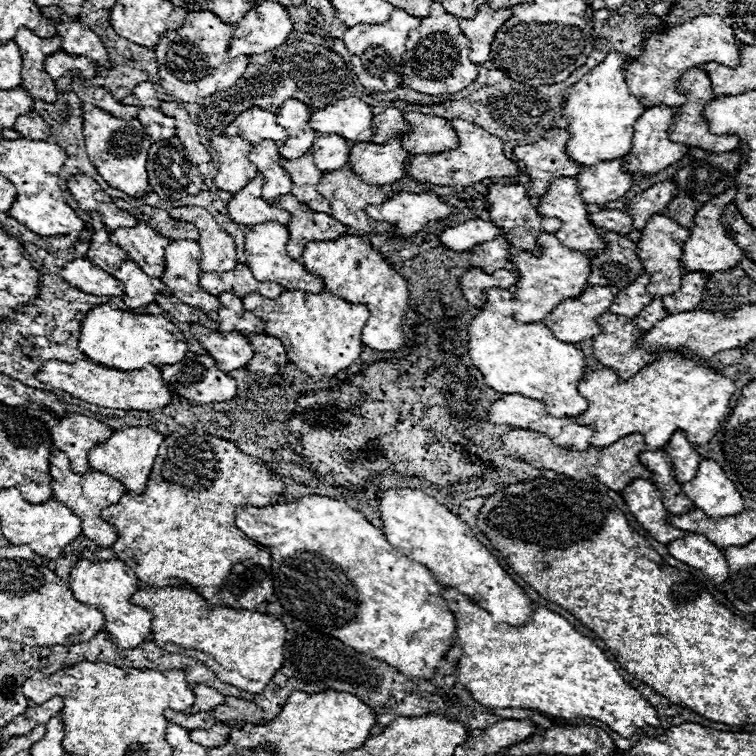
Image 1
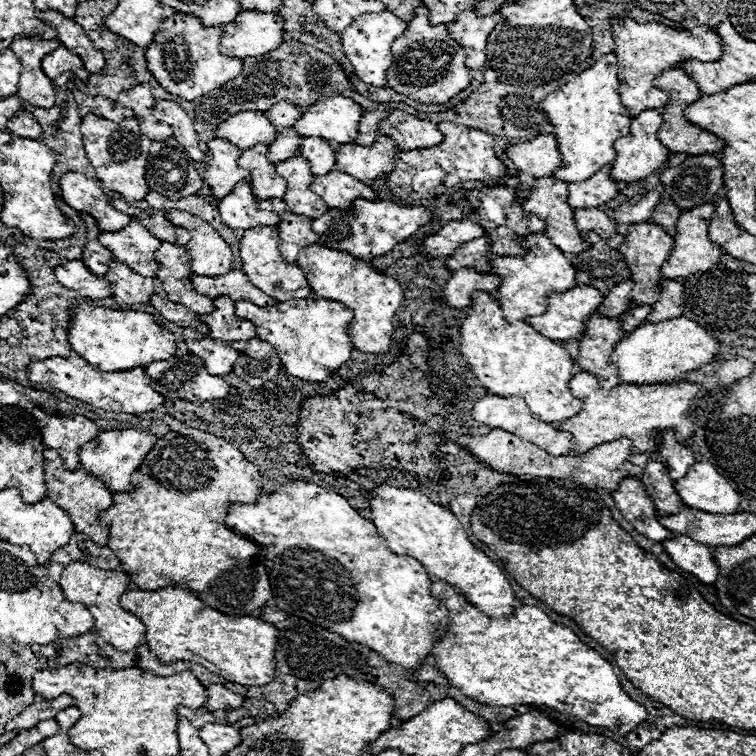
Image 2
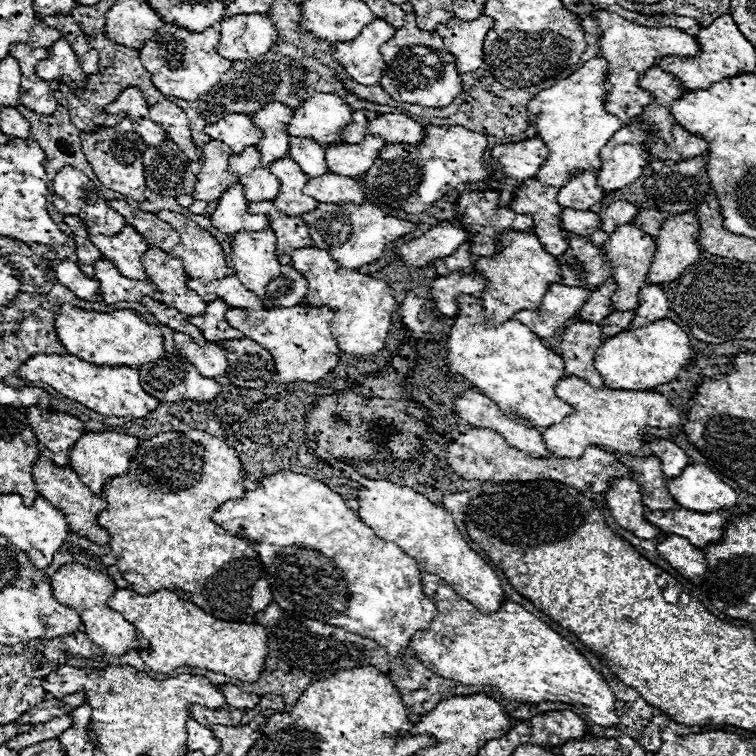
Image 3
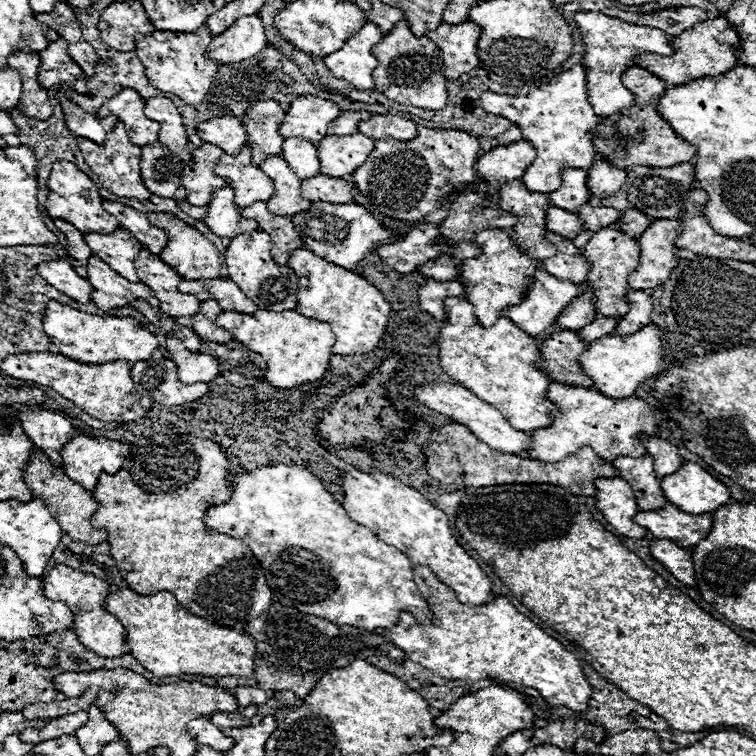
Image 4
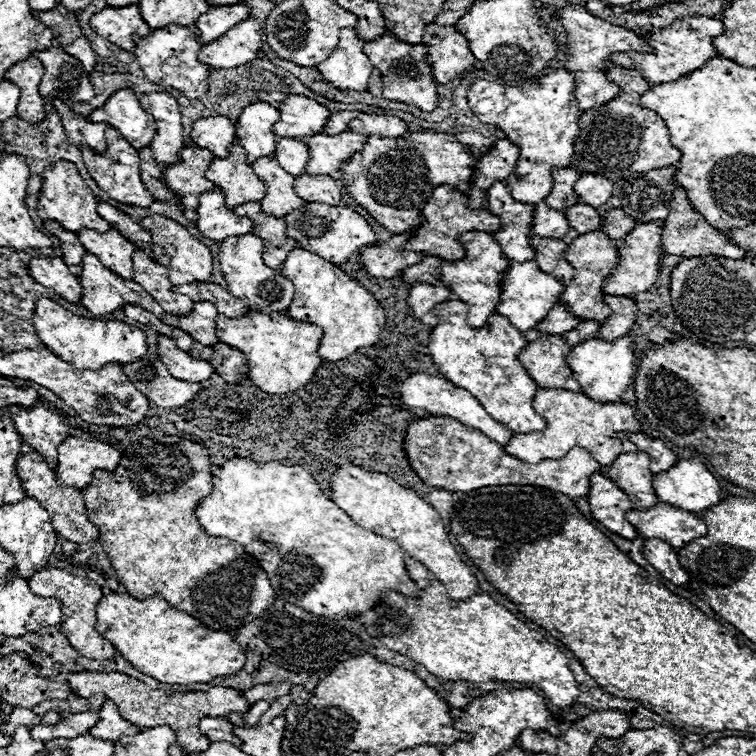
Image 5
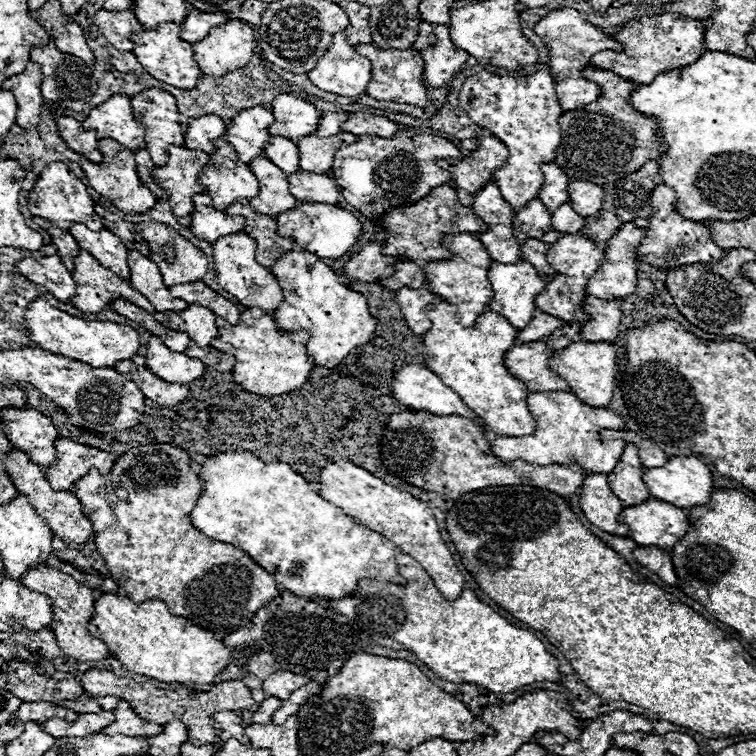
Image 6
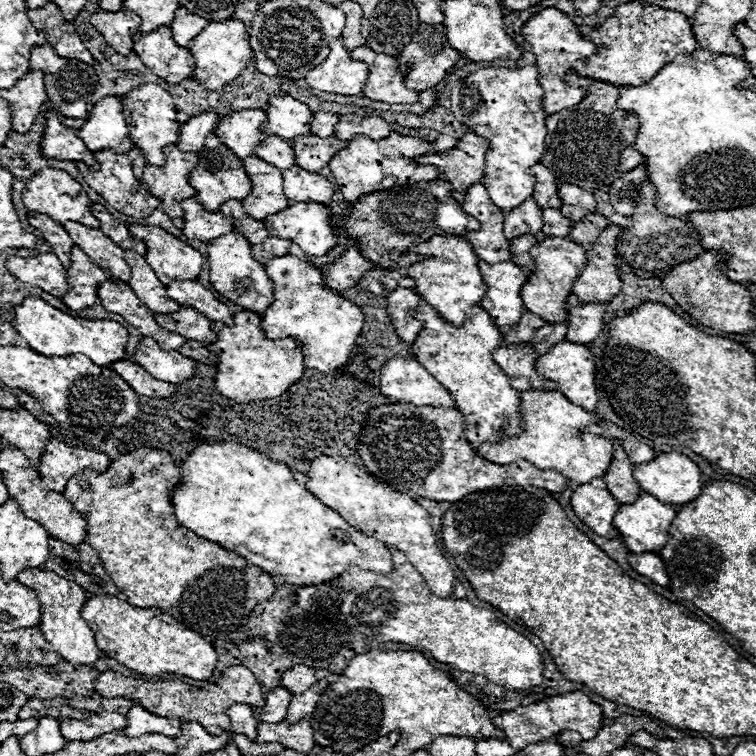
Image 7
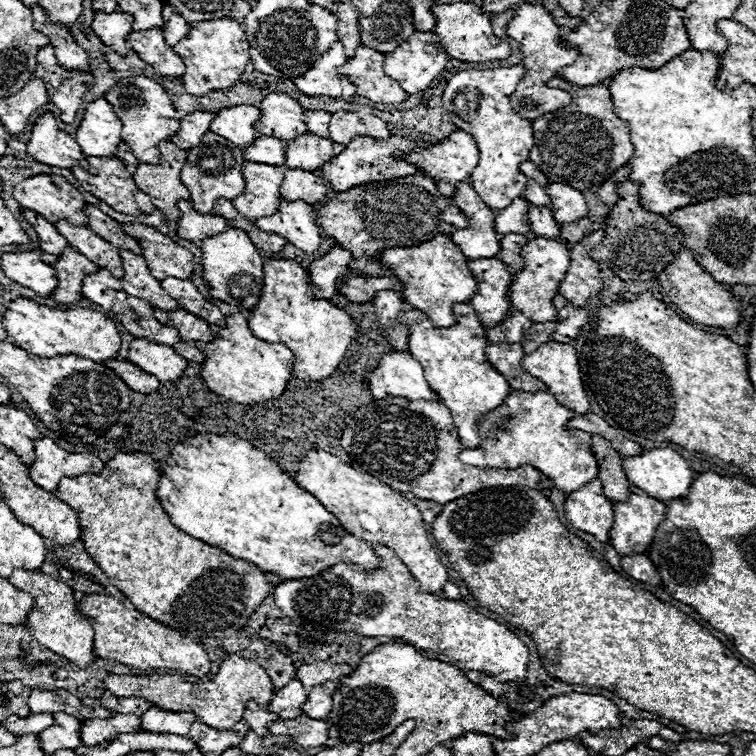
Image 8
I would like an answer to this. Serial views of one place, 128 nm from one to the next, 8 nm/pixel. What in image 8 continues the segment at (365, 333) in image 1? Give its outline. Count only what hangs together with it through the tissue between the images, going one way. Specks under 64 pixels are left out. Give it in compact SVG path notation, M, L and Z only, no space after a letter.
M266 260L264 288L260 300L248 312L248 328L256 338L268 344L282 342L292 350L292 378L316 382L328 378L338 368L358 330L344 310L328 300L314 300L308 292L310 284L306 282L306 270L300 264L292 260Z

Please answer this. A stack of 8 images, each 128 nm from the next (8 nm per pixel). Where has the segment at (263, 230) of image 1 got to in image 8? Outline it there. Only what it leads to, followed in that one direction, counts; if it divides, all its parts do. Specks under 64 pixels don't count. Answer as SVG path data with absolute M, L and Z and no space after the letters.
M228 228L226 232L220 232L220 236L210 236L208 240L202 240L200 250L204 268L202 278L210 286L210 296L242 310L250 310L258 302L264 286L264 260L260 252L256 252L252 240L248 240L248 236L238 228Z

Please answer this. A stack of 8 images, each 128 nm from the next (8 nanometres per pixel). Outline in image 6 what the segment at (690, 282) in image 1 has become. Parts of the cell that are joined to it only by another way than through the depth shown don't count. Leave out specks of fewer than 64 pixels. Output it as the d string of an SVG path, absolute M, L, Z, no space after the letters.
M592 296L582 298L582 308L588 320L580 328L580 336L586 342L610 342L618 336L622 310L614 300L600 300Z

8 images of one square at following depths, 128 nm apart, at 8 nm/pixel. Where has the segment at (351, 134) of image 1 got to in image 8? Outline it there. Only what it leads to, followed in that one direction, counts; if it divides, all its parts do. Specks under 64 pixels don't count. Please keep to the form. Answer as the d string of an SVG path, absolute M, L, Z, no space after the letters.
M272 92L264 96L260 106L260 120L254 122L254 128L264 136L274 136L288 142L300 134L306 134L302 116L304 108L294 98L282 92Z

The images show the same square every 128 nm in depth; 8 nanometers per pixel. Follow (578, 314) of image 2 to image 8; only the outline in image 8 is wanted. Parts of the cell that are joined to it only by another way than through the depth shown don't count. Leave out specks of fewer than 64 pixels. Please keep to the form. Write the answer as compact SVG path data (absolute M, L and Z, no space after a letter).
M496 258L468 260L466 264L478 282L478 292L472 296L472 300L468 300L468 304L476 310L482 326L492 328L510 312L506 292L512 282L512 274L508 272L506 264Z

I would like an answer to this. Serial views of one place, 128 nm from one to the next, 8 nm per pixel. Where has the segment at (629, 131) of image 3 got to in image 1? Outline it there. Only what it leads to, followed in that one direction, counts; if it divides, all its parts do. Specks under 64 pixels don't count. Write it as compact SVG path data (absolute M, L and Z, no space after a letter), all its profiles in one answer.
M652 106L648 108L640 120L636 120L634 126L634 140L632 140L632 150L628 152L628 156L622 158L622 170L630 172L630 174L642 174L642 176L650 176L656 174L660 170L664 170L666 166L678 162L684 154L686 154L686 146L684 144L676 144L668 140L668 128L672 124L672 108L668 106Z

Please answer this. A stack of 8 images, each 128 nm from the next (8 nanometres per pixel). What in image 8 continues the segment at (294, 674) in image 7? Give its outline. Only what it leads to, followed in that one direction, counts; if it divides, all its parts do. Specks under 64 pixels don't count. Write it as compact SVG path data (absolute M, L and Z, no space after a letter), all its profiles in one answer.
M314 662L314 664L304 664L298 668L296 678L300 678L300 682L306 688L324 684L328 680L340 680L348 674L354 672L354 666L350 664L336 664L336 662Z

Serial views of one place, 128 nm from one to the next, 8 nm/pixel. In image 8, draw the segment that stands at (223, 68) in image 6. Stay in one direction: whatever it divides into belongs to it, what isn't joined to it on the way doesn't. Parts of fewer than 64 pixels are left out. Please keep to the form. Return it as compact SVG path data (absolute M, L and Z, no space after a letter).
M224 18L224 20L210 20L208 24L194 24L188 36L174 46L174 52L184 56L186 64L180 82L184 84L188 94L196 96L204 96L212 90L224 90L224 88L228 90L230 86L234 86L234 82L238 82L244 66L250 60L248 48L250 44L246 32L242 30L242 24L236 20Z

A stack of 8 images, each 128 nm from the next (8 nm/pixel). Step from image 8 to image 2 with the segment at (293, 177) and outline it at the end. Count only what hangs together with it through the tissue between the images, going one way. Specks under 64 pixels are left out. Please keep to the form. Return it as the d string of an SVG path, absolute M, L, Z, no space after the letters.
M332 170L324 176L316 176L310 190L318 194L328 208L350 208L352 200L356 198L376 200L376 194L370 186L338 170Z

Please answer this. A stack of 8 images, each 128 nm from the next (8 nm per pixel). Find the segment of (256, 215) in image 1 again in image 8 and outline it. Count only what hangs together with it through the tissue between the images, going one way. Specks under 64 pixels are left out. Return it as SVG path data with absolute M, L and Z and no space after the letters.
M180 202L180 218L176 220L176 232L184 240L200 242L208 236L216 236L228 228L226 220L220 220L220 216L204 216L200 212L192 212L192 204Z

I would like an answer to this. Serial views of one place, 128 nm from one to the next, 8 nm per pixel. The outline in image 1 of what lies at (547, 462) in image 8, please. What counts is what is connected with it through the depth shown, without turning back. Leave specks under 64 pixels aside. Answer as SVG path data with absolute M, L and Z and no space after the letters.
M670 352L670 354L662 354L656 362L652 362L648 368L642 368L626 382L618 382L614 370L586 372L578 382L578 392L588 400L588 410L576 416L576 422L582 426L594 426L594 434L590 438L592 446L608 446L628 434L642 434L646 442L646 450L660 450L666 446L666 442L676 430L682 430L690 444L696 446L708 444L712 436L720 433L725 420L728 419L734 384L732 380L724 378L722 374L716 374L714 370L698 366L698 360L686 360Z

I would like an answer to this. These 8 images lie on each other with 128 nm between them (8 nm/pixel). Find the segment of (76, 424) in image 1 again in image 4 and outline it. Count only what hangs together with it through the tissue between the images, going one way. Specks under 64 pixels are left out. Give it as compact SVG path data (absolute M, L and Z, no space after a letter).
M22 406L18 418L30 442L50 456L54 466L60 466L60 450L76 436L70 418L52 410L42 410L38 406Z

